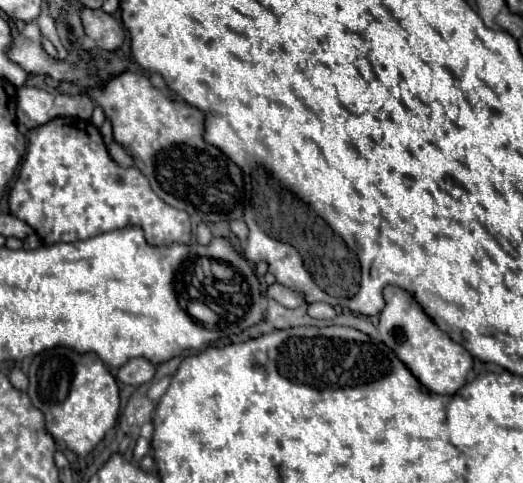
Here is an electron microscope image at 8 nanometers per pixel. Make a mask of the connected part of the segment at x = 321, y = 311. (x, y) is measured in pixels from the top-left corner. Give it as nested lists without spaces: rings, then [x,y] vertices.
[[[312,303],[312,305],[308,307],[308,313],[312,313],[312,317],[324,319],[324,321],[330,321],[330,319],[336,317],[334,307],[328,305],[328,303]]]

